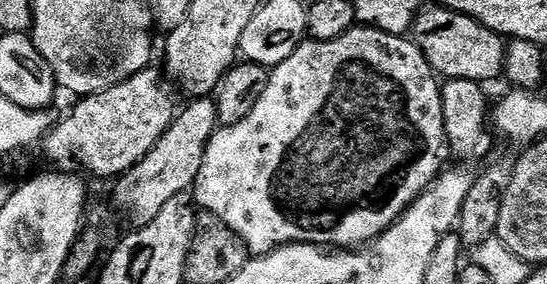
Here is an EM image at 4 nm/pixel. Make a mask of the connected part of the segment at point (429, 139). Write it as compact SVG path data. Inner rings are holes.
M354 26L343 37L331 41L306 41L287 61L283 61L269 72L267 89L259 97L255 109L234 127L221 127L213 132L205 150L199 177L193 182L191 194L201 211L210 211L231 228L245 242L250 256L270 255L278 247L289 243L312 243L322 249L361 249L378 239L385 230L396 223L421 194L436 181L446 166L447 144L444 129L442 84L424 53L413 41L400 35L388 35L373 27Z

